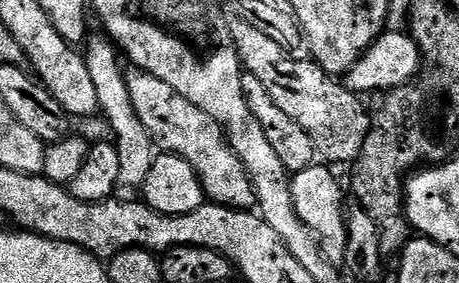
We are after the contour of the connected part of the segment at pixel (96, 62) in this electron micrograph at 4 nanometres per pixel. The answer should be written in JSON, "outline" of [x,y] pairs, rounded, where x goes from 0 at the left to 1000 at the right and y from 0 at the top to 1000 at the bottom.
{"outline":[[[200,124],[187,152],[185,208],[194,276],[203,276],[203,304],[211,304],[211,353],[220,410],[233,420],[242,449],[246,502],[255,516],[255,548],[264,558],[264,615],[259,618],[259,664],[309,668],[316,629],[325,629],[325,601],[333,587],[342,527],[329,495],[325,459],[307,445],[307,417],[298,417],[298,389],[290,389],[290,346],[281,346],[272,240],[259,230],[261,187],[253,159],[231,124]]]}

